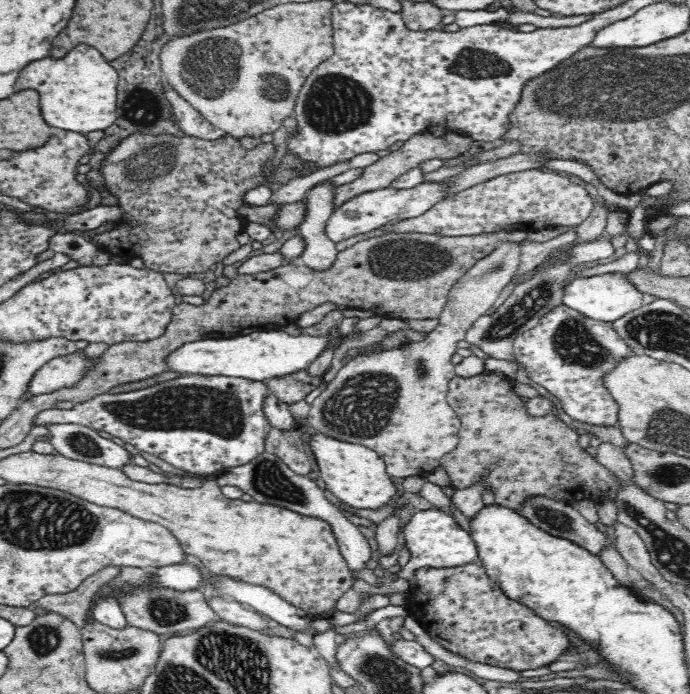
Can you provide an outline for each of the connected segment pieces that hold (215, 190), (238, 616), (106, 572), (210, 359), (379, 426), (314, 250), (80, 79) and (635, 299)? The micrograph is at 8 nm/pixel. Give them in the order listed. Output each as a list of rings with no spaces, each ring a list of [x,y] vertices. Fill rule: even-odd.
[[[141,132],[122,138],[110,153],[98,170],[104,176],[106,188],[117,195],[124,218],[111,231],[92,237],[92,243],[96,242],[96,246],[101,246],[112,256],[120,256],[124,262],[141,258],[146,268],[187,275],[204,272],[241,248],[236,236],[245,230],[247,218],[239,215],[237,210],[246,203],[243,194],[247,190],[268,185],[263,165],[270,166],[266,161],[276,154],[270,138],[263,138],[260,144],[248,150],[240,145],[239,139],[228,134],[207,141],[186,134],[181,137],[171,134],[154,136]]]
[[[216,596],[206,599],[212,610],[220,618],[233,625],[243,626],[262,632],[264,628],[274,625],[271,619],[264,617],[252,608],[247,608],[243,604],[224,597]]]
[[[108,566],[100,570],[93,576],[86,578],[82,585],[72,592],[66,594],[47,594],[40,600],[33,603],[32,608],[42,607],[48,611],[61,614],[68,620],[81,628],[86,624],[86,615],[91,614],[94,594],[100,590],[100,586],[108,583],[118,577],[122,568],[118,566]]]
[[[283,330],[252,332],[234,338],[186,342],[166,356],[166,363],[168,370],[183,375],[230,376],[265,382],[307,369],[330,342],[330,335],[314,336],[304,332],[303,335],[292,336]]]
[[[502,241],[492,254],[478,260],[466,274],[462,274],[462,278],[448,292],[448,303],[439,316],[438,325],[424,340],[364,353],[344,364],[311,403],[307,416],[309,426],[330,438],[371,448],[385,462],[390,476],[408,478],[418,473],[425,475],[439,466],[441,458],[457,447],[461,427],[456,411],[447,401],[448,384],[456,376],[452,354],[456,352],[456,344],[465,340],[470,326],[486,314],[498,300],[502,288],[513,279],[520,266],[520,248],[518,243]]]
[[[329,180],[310,188],[306,198],[306,218],[297,229],[297,242],[304,244],[298,263],[312,270],[328,270],[334,264],[338,251],[336,243],[325,233],[330,215],[336,210],[333,203],[333,190]]]
[[[76,46],[60,60],[44,58],[32,62],[22,70],[16,82],[16,90],[26,88],[40,92],[42,114],[50,126],[86,135],[94,130],[104,130],[116,120],[118,72],[92,46]]]
[[[606,273],[574,279],[564,290],[563,304],[585,314],[588,318],[614,322],[625,314],[638,310],[644,305],[642,293],[632,285],[624,273]]]

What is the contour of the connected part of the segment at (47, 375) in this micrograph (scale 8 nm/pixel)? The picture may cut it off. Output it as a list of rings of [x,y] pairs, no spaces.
[[[80,350],[51,358],[33,374],[27,390],[32,396],[38,396],[76,386],[94,364],[96,364],[96,358],[82,355]]]

